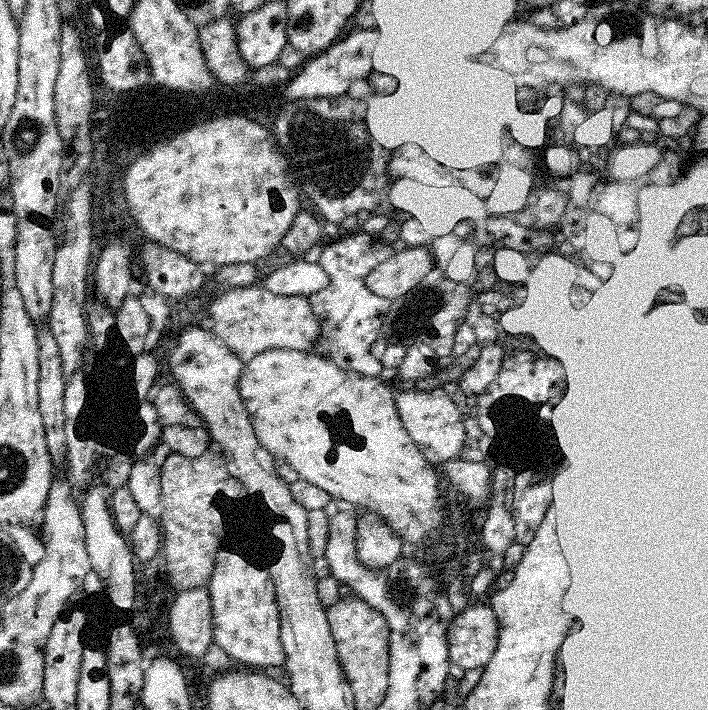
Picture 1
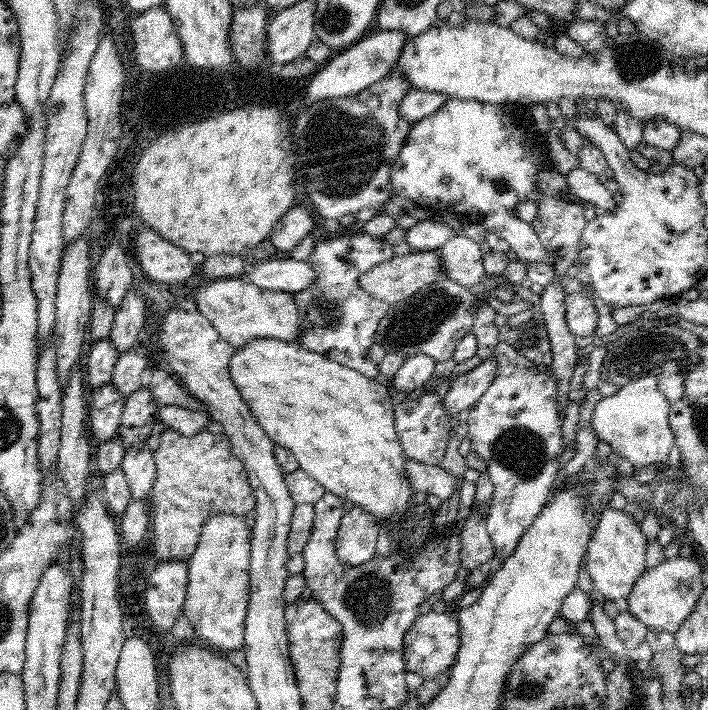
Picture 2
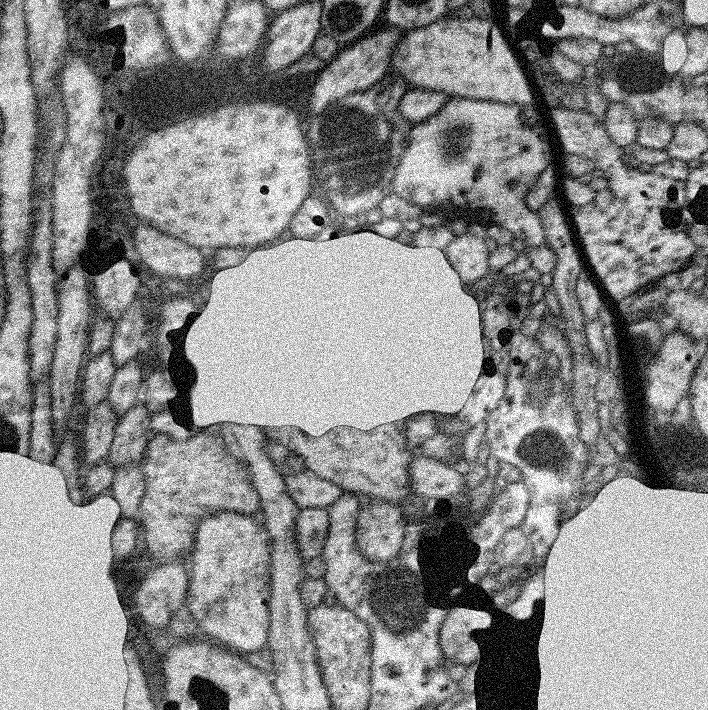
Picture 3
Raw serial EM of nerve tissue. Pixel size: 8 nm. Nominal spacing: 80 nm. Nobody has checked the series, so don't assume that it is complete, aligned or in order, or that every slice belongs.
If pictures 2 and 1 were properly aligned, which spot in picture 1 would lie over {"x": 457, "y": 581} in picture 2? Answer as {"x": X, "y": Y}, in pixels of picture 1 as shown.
{"x": 487, "y": 566}

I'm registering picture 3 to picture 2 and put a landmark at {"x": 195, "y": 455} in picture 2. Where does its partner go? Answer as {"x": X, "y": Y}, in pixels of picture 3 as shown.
{"x": 192, "y": 461}

